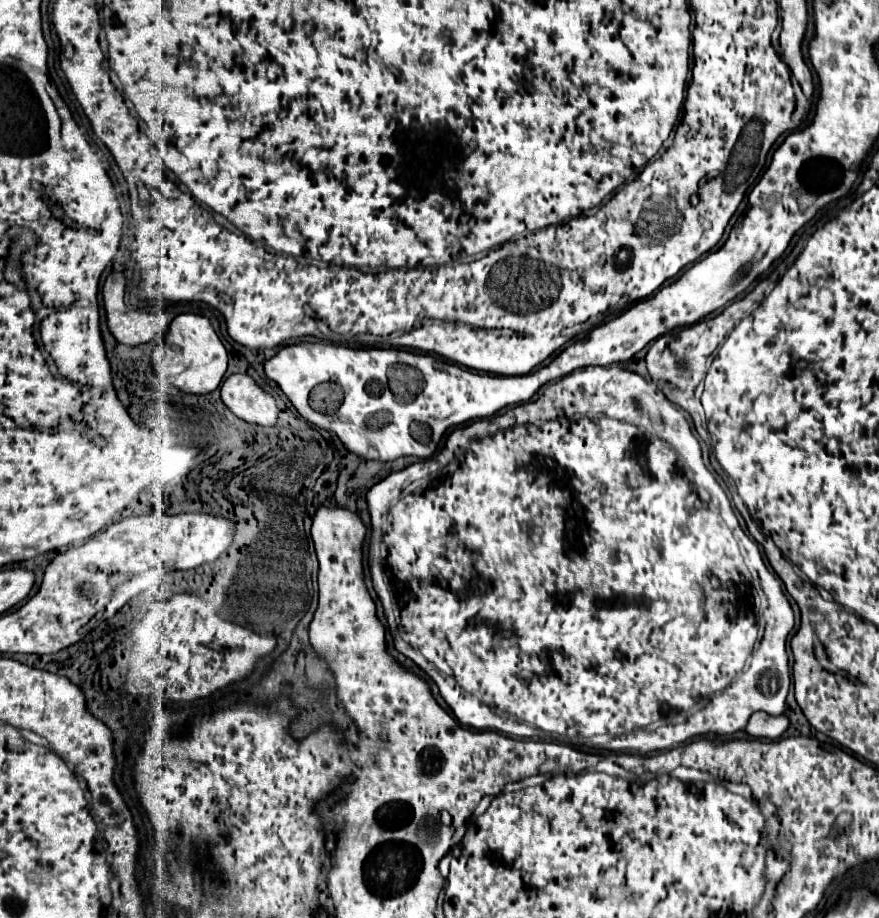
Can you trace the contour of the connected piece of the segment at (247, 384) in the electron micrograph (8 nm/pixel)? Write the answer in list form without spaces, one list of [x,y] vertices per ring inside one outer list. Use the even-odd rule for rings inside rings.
[[[233,374],[221,384],[223,404],[241,420],[257,426],[275,426],[277,404],[247,374]]]

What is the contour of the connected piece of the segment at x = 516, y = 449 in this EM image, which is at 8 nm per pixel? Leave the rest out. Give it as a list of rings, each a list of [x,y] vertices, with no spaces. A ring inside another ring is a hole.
[[[651,344],[632,360],[617,363],[621,368],[617,364],[579,368],[565,378],[547,384],[537,400],[515,405],[505,414],[455,428],[431,462],[417,462],[399,472],[391,472],[367,492],[371,516],[369,570],[377,598],[383,604],[393,646],[413,660],[437,684],[439,694],[463,726],[477,730],[499,730],[515,738],[555,740],[573,746],[589,744],[589,750],[597,748],[615,753],[649,754],[670,750],[697,736],[733,734],[745,728],[747,720],[757,710],[763,710],[771,716],[785,712],[785,700],[789,692],[789,658],[785,640],[795,624],[793,610],[783,594],[782,581],[768,571],[759,544],[742,530],[730,500],[719,485],[723,486],[724,482],[711,467],[708,446],[696,433],[688,414],[671,404],[651,380],[645,362]],[[405,486],[409,486],[407,494],[395,506],[391,506],[397,500],[397,492],[401,492]],[[379,542],[389,584],[385,584],[381,572]],[[389,586],[401,608],[399,626],[393,622],[395,604],[389,600]]]

